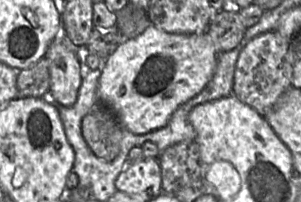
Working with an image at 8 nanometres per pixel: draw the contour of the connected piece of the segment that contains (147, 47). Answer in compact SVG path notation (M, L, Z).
M151 24L137 37L125 39L109 57L102 61L98 98L114 113L123 128L134 134L149 133L166 126L180 105L204 89L216 70L217 59L218 51L208 32L168 33Z

